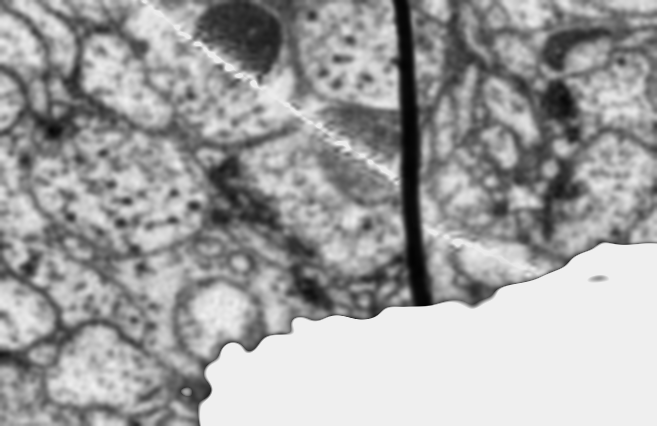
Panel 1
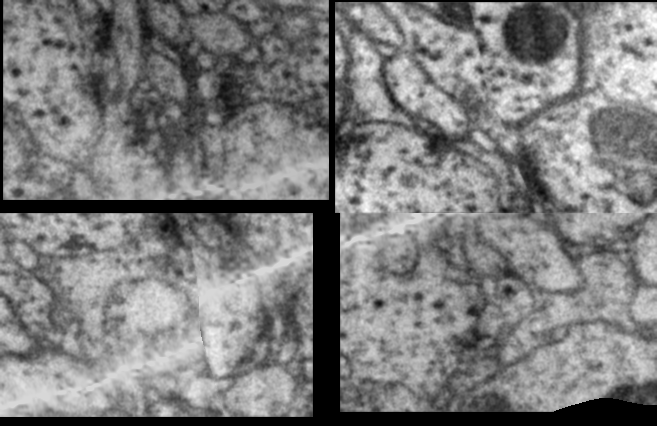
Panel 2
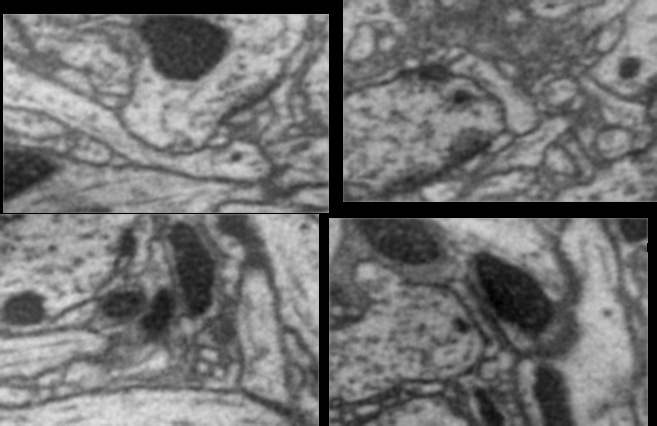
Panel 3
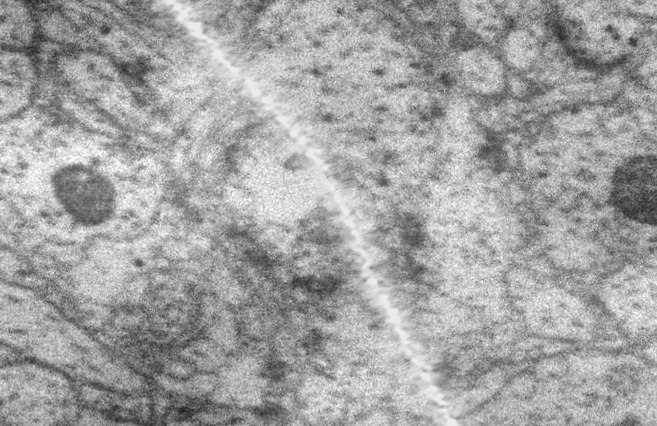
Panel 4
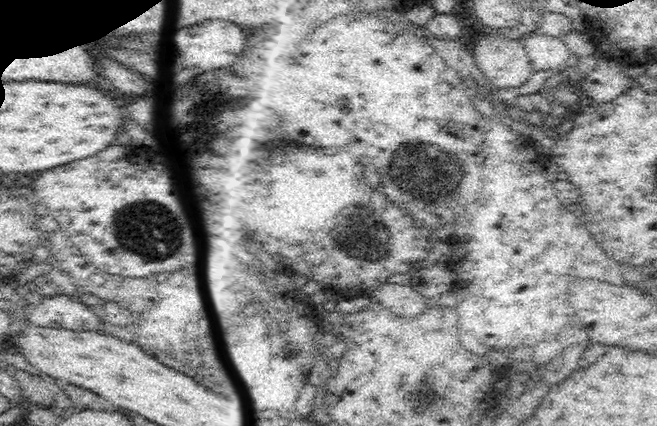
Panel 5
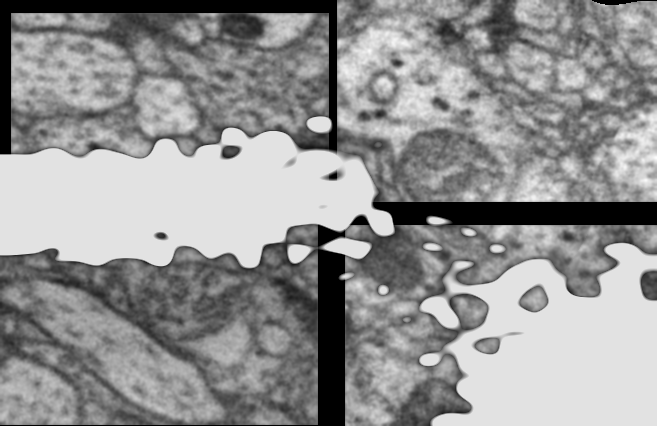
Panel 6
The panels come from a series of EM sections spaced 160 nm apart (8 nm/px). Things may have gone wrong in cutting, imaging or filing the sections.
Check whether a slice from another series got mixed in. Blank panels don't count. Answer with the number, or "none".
3

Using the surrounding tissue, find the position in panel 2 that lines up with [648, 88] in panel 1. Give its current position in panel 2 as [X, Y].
[308, 75]

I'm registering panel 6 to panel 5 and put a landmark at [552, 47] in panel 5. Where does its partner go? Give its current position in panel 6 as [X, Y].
[588, 68]

